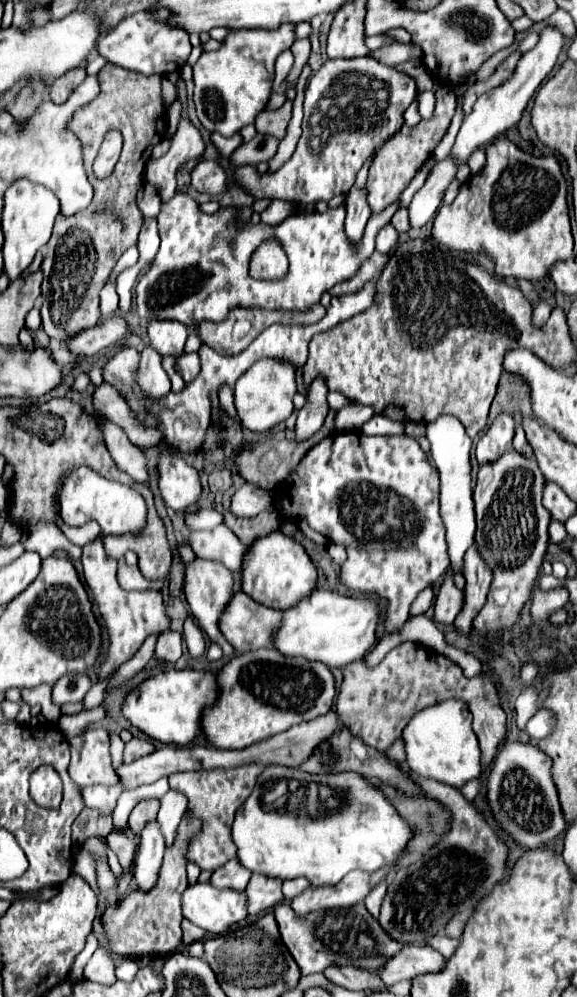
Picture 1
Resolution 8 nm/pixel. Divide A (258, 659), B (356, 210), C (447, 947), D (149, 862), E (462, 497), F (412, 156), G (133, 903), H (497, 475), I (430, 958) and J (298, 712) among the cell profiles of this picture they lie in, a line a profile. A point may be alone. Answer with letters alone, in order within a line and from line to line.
A J
B
C
D
E
F
G
H
I

